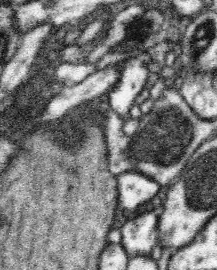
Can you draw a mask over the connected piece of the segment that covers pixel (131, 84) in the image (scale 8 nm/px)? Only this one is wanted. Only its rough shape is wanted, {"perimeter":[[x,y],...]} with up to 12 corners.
{"perimeter":[[150,50],[122,61],[122,77],[108,98],[122,122],[150,73]]}

